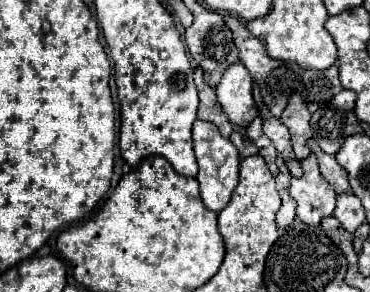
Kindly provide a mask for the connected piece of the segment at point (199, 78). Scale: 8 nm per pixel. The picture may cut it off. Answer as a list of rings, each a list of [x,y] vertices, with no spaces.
[[[201,68],[195,70],[195,86],[199,90],[199,112],[197,112],[197,118],[213,122],[219,128],[221,136],[225,136],[225,138],[231,136],[233,126],[223,116],[223,110],[221,110],[221,106],[215,100],[215,90],[203,82],[203,70]]]

